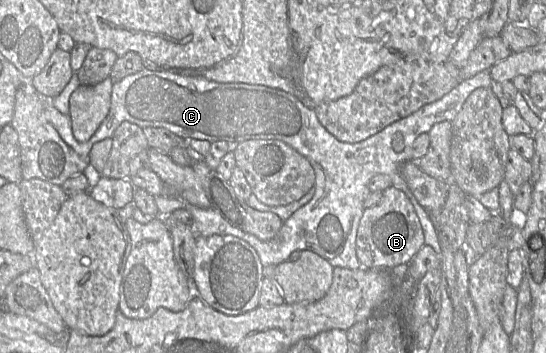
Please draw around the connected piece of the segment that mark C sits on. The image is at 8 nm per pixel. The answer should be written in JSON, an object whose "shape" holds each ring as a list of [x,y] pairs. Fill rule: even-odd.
{"shape":[[[146,68],[113,83],[109,113],[93,136],[85,143],[78,142],[74,137],[69,115],[70,97],[80,86],[77,73],[73,72],[69,83],[58,96],[54,98],[43,97],[42,101],[47,120],[55,128],[62,140],[83,159],[89,158],[90,151],[95,143],[106,138],[112,138],[117,127],[124,121],[134,123],[141,128],[165,128],[183,139],[205,140],[211,144],[218,141],[240,144],[248,140],[278,140],[286,143],[310,162],[315,172],[315,191],[309,203],[301,207],[283,222],[278,235],[272,240],[262,241],[254,235],[230,225],[211,207],[208,209],[198,208],[189,205],[180,197],[156,196],[155,203],[158,209],[158,217],[167,217],[174,211],[185,208],[194,218],[194,224],[191,228],[197,236],[232,235],[238,237],[255,249],[264,268],[289,261],[294,251],[311,251],[326,259],[333,267],[355,270],[361,267],[356,255],[356,235],[359,222],[365,210],[364,200],[370,194],[368,188],[369,181],[378,174],[389,176],[392,186],[403,191],[410,199],[423,230],[425,245],[431,246],[441,261],[441,248],[434,223],[429,213],[418,203],[401,176],[400,166],[404,162],[412,161],[412,145],[420,134],[428,133],[433,125],[438,122],[453,120],[471,92],[477,88],[490,88],[491,83],[492,78],[489,70],[483,70],[460,82],[440,99],[422,106],[409,116],[395,121],[375,135],[357,143],[346,143],[337,140],[321,125],[314,109],[306,107],[295,96],[285,91],[263,85],[219,83],[200,76],[185,76],[152,71]]]}

